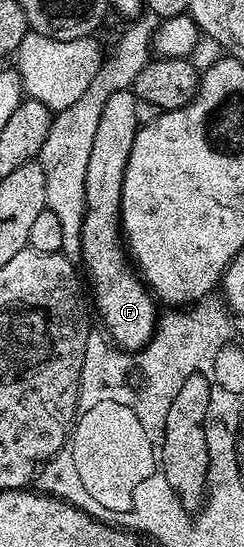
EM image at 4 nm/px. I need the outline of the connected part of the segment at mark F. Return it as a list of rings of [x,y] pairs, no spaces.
[[[134,91],[114,92],[101,110],[97,132],[93,137],[88,169],[85,170],[84,214],[80,228],[81,264],[87,267],[87,276],[95,287],[95,308],[107,327],[106,335],[123,350],[146,348],[157,331],[156,297],[147,293],[148,285],[141,279],[138,271],[135,273],[127,265],[128,257],[125,252],[123,257],[123,252],[119,249],[123,179],[135,135],[139,133],[140,127]]]

